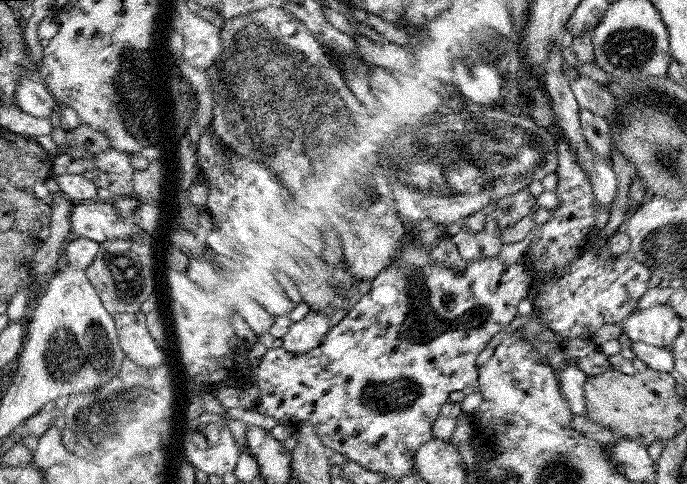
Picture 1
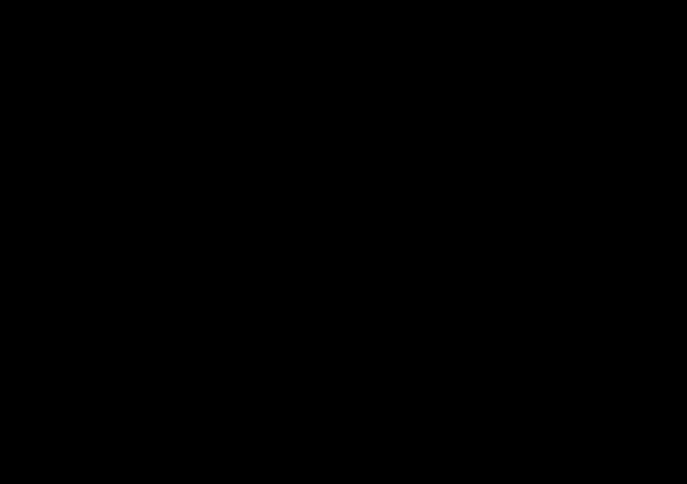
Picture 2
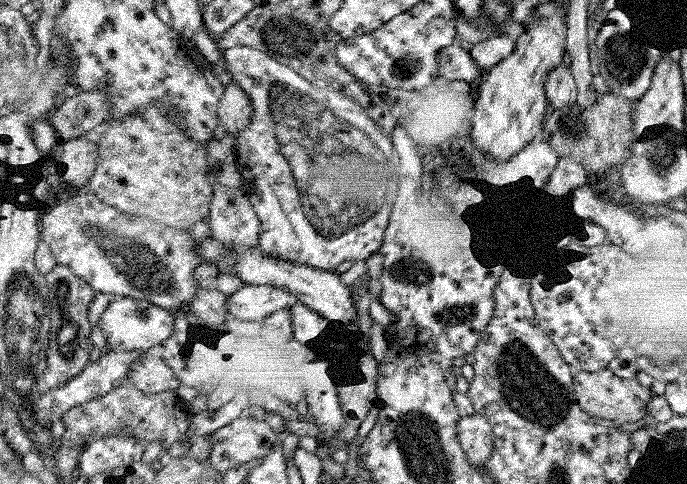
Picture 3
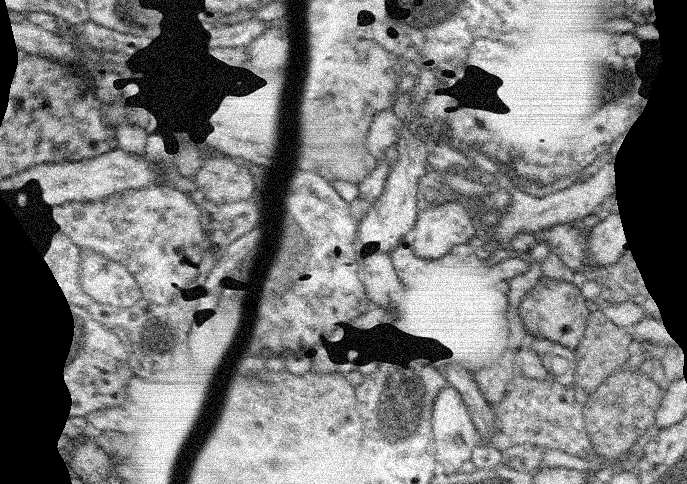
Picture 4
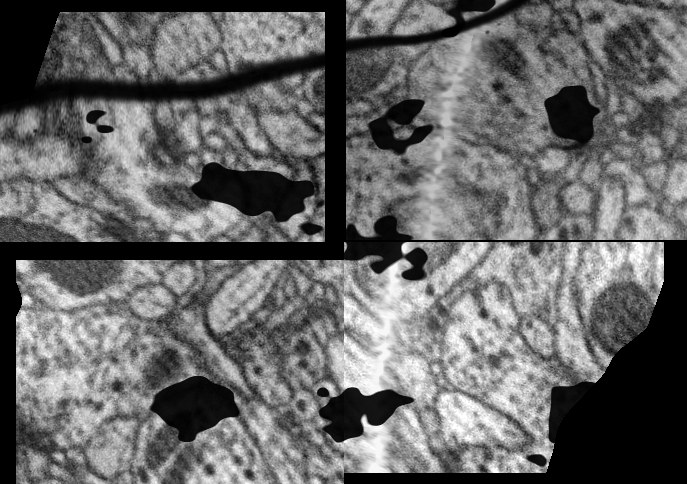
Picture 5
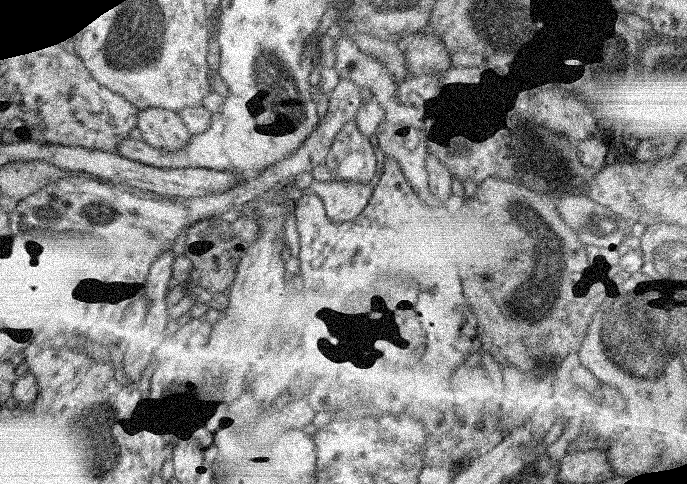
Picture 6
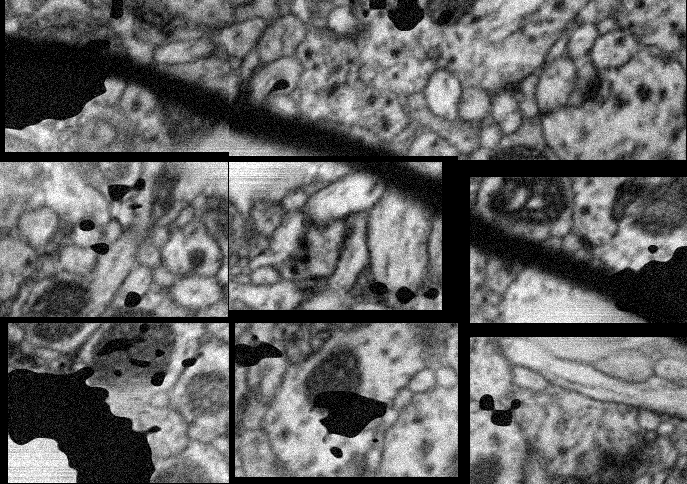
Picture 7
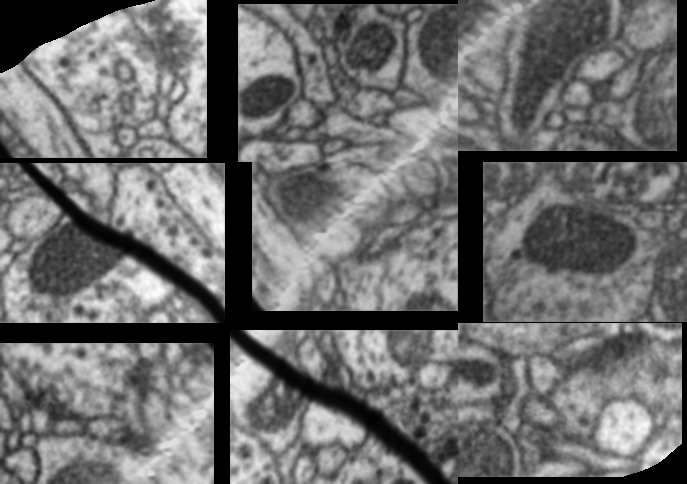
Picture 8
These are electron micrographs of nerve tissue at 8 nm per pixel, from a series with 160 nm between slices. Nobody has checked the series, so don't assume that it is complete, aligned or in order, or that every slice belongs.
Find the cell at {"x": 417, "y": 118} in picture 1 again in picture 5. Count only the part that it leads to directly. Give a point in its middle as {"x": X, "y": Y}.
{"x": 414, "y": 377}

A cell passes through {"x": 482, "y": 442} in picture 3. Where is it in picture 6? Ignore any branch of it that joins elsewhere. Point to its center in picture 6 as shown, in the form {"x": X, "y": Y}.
{"x": 162, "y": 129}

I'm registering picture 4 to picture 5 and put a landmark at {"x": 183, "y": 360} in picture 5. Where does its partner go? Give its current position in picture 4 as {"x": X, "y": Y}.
{"x": 413, "y": 22}

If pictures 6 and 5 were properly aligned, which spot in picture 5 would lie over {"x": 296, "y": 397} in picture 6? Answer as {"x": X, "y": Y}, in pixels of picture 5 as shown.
{"x": 406, "y": 367}

